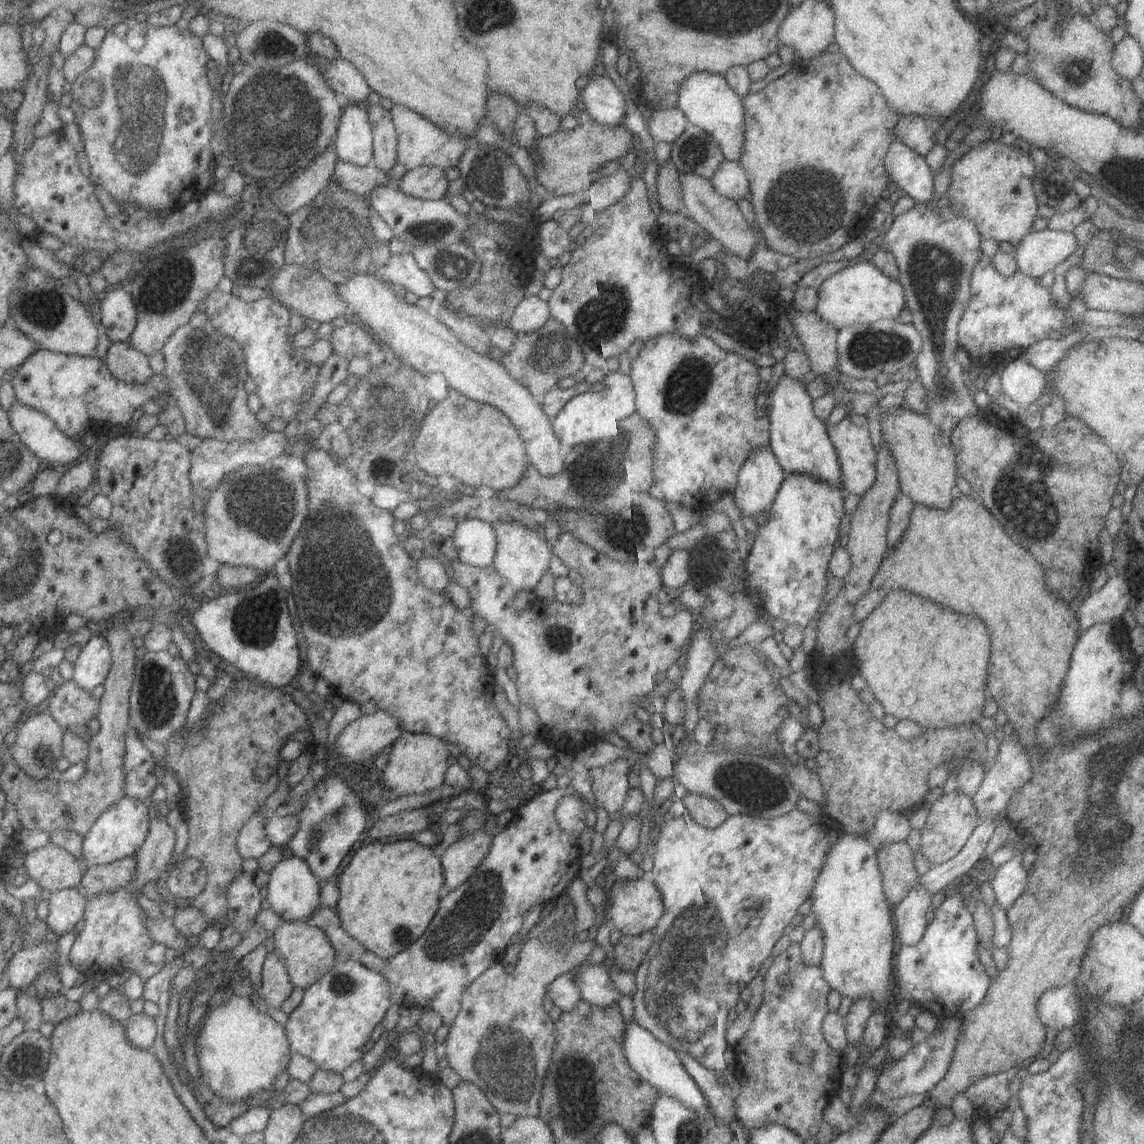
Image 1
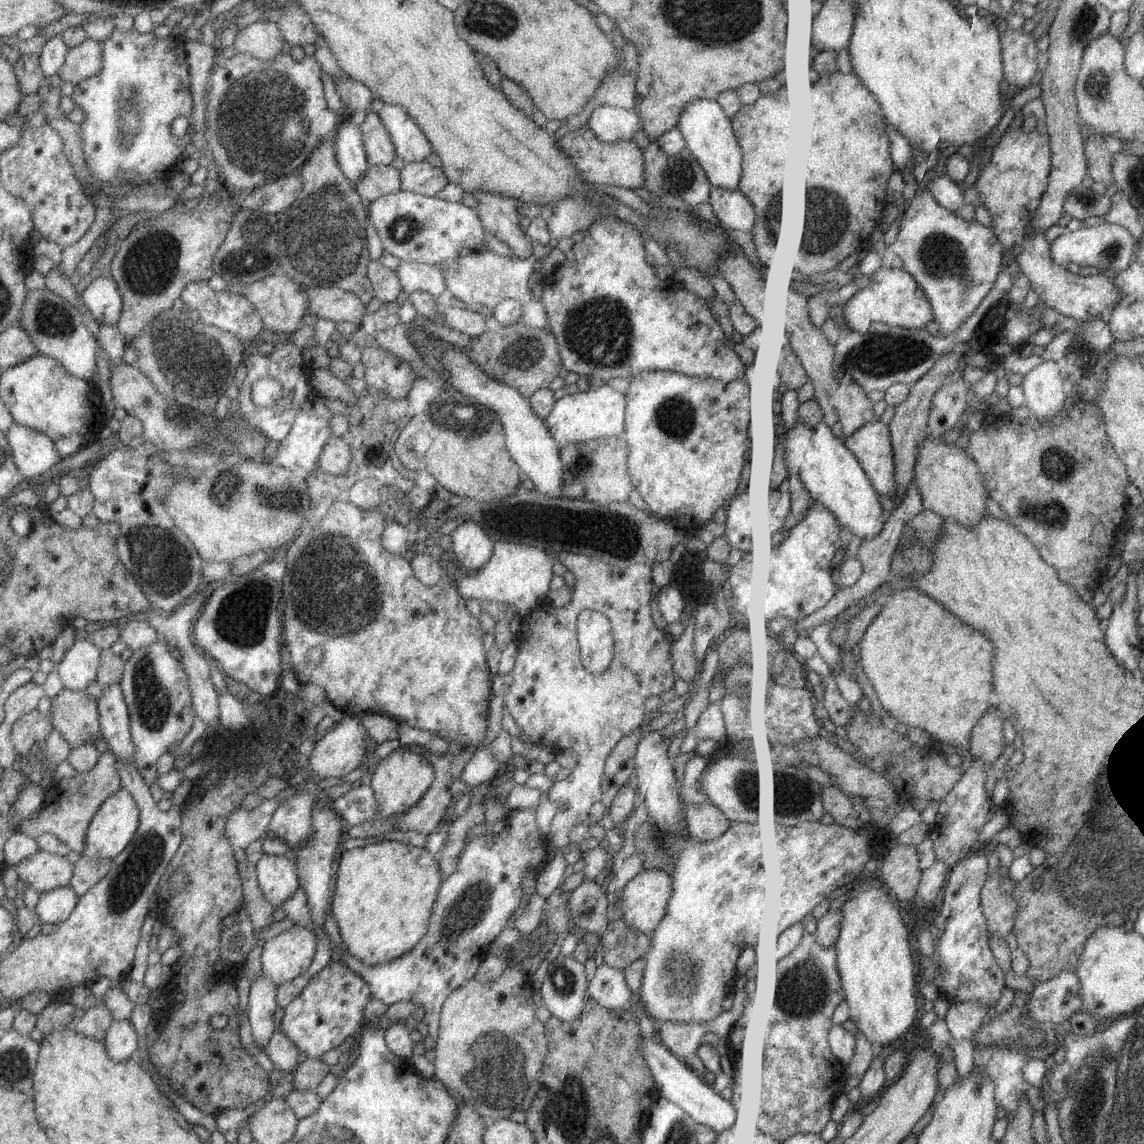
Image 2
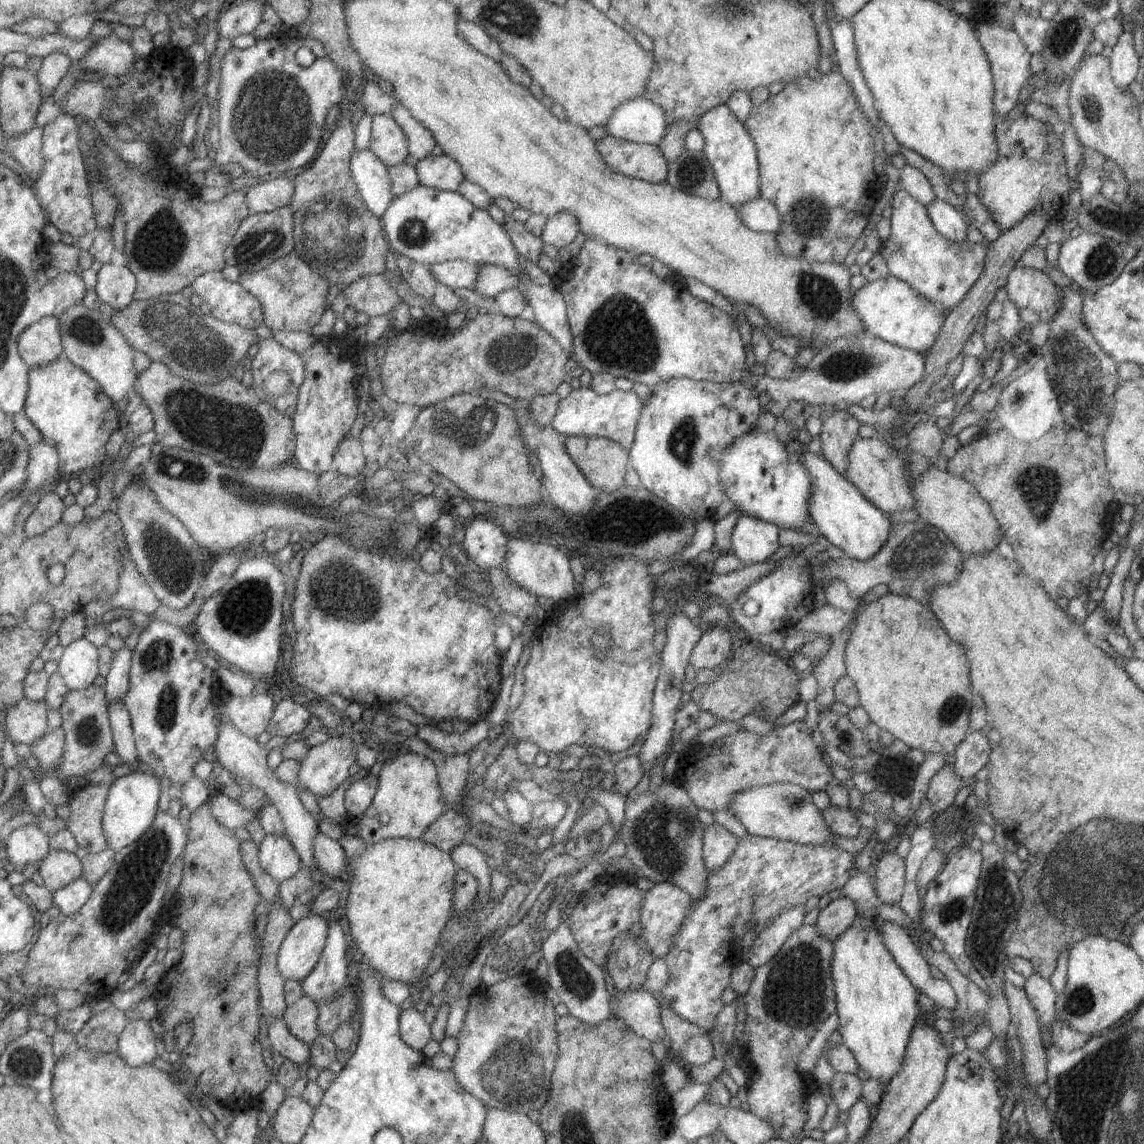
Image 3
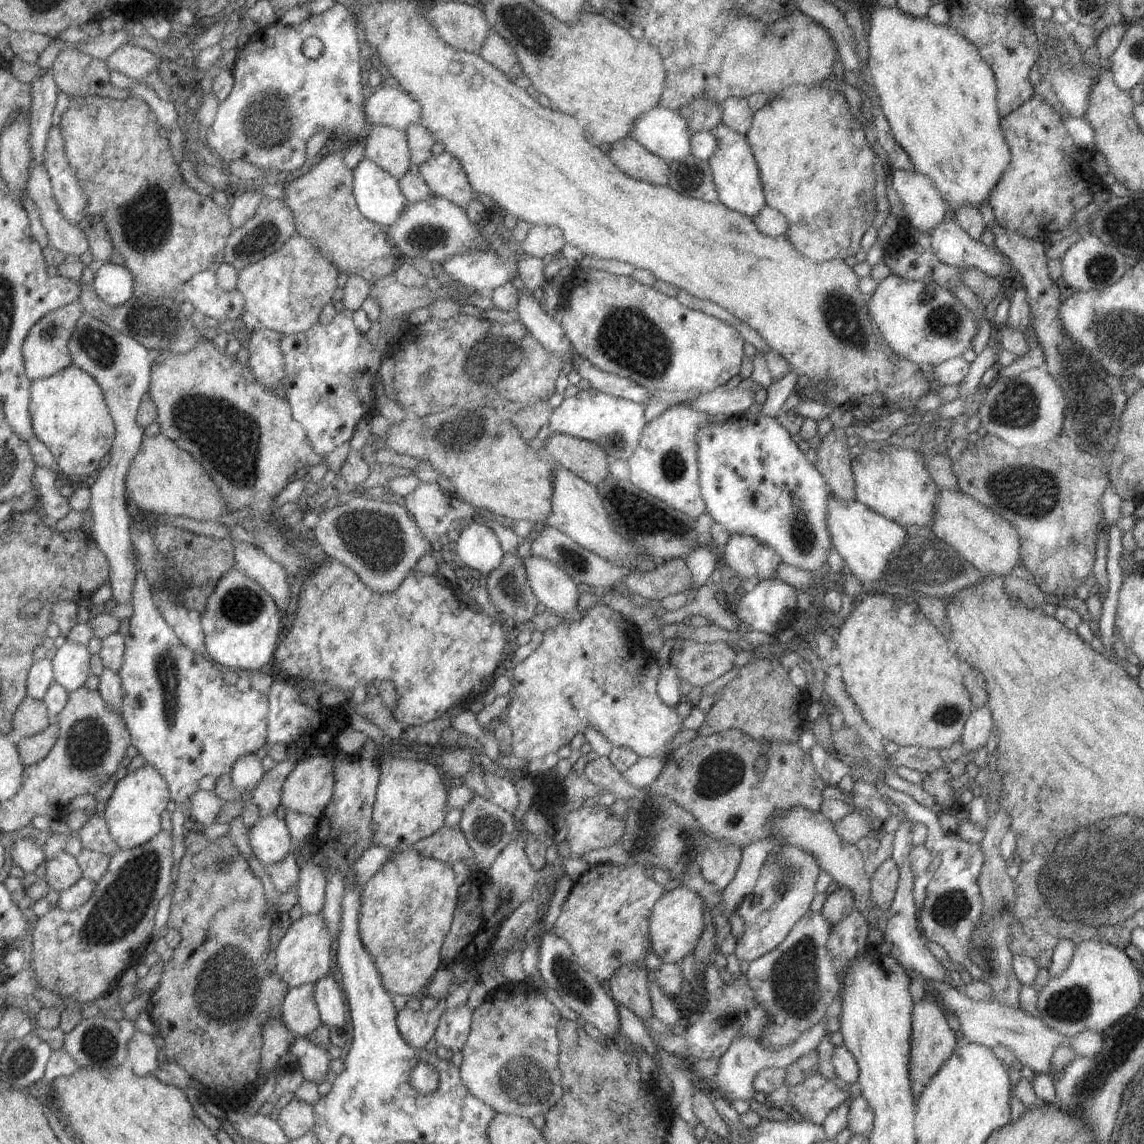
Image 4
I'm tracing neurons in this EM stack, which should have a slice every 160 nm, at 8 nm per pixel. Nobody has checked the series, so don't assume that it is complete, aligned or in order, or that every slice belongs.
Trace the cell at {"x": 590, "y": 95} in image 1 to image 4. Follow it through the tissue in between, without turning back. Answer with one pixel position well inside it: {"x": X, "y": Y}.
{"x": 662, "y": 132}

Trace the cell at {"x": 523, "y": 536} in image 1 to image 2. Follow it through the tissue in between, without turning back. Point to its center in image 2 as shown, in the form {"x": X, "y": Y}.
{"x": 517, "y": 575}

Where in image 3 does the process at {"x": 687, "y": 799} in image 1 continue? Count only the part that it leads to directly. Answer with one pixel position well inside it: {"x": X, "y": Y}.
{"x": 718, "y": 843}

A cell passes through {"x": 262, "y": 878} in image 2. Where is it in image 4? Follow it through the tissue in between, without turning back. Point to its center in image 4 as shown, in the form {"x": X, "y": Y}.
{"x": 270, "y": 840}

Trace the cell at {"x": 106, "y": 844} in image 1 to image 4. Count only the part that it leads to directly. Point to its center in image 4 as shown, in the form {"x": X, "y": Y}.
{"x": 133, "y": 816}

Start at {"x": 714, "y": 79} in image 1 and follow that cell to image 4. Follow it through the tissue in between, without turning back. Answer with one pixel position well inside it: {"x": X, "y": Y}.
{"x": 737, "y": 179}

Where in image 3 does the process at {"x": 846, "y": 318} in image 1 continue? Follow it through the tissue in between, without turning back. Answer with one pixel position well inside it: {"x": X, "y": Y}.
{"x": 889, "y": 308}

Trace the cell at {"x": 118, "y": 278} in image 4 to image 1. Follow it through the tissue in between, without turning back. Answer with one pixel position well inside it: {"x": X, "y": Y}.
{"x": 117, "y": 310}

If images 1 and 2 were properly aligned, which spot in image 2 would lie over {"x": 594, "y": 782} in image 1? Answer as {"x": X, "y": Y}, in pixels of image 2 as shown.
{"x": 585, "y": 781}

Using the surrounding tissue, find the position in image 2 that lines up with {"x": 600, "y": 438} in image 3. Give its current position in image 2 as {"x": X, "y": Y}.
{"x": 590, "y": 445}

